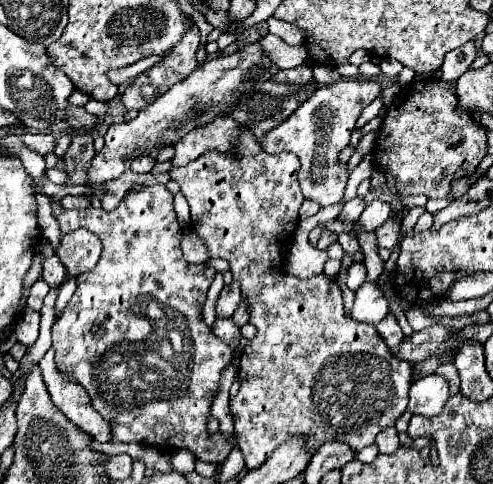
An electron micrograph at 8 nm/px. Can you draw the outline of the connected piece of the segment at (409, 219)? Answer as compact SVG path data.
M413 207L411 209L405 210L405 217L401 221L402 231L406 232L407 230L414 227L418 218L426 212L425 207Z

